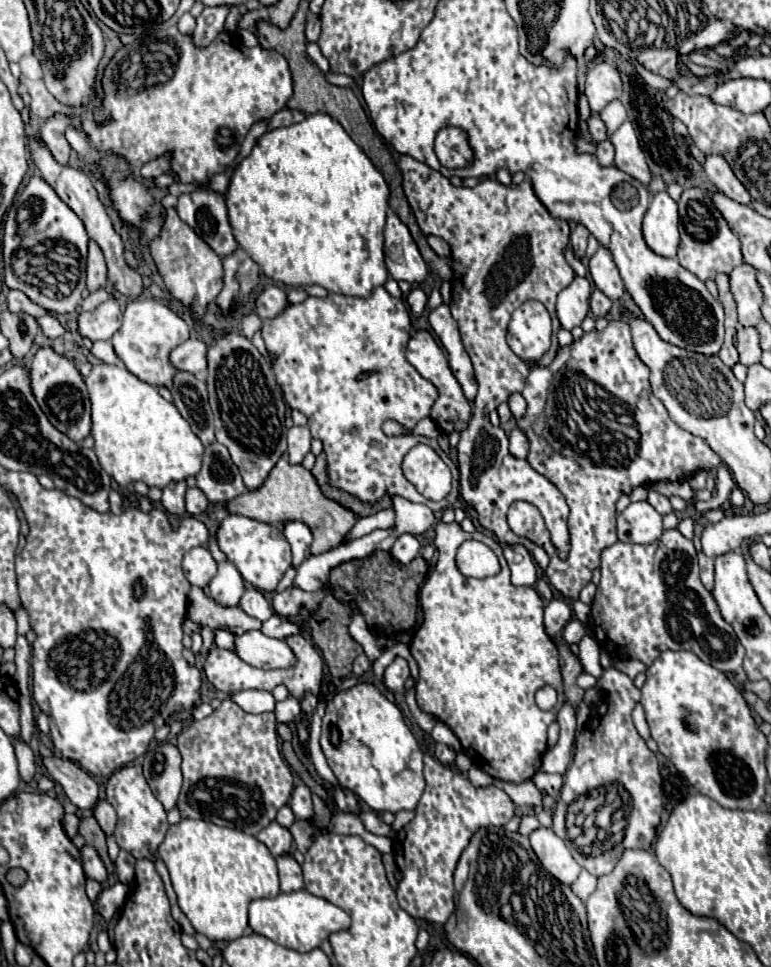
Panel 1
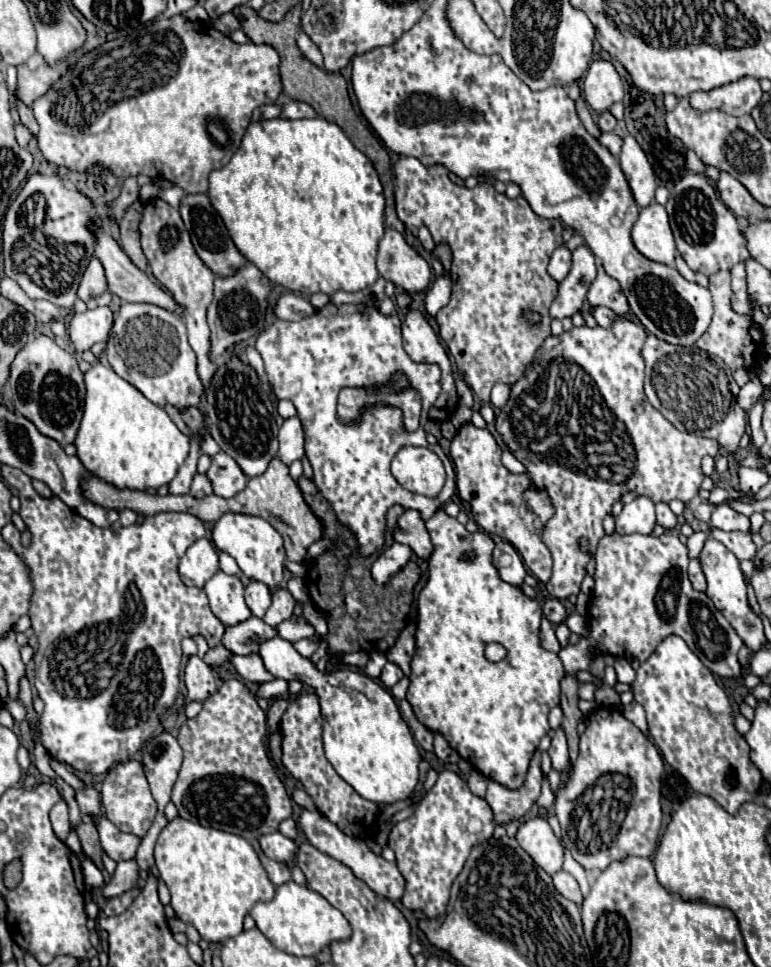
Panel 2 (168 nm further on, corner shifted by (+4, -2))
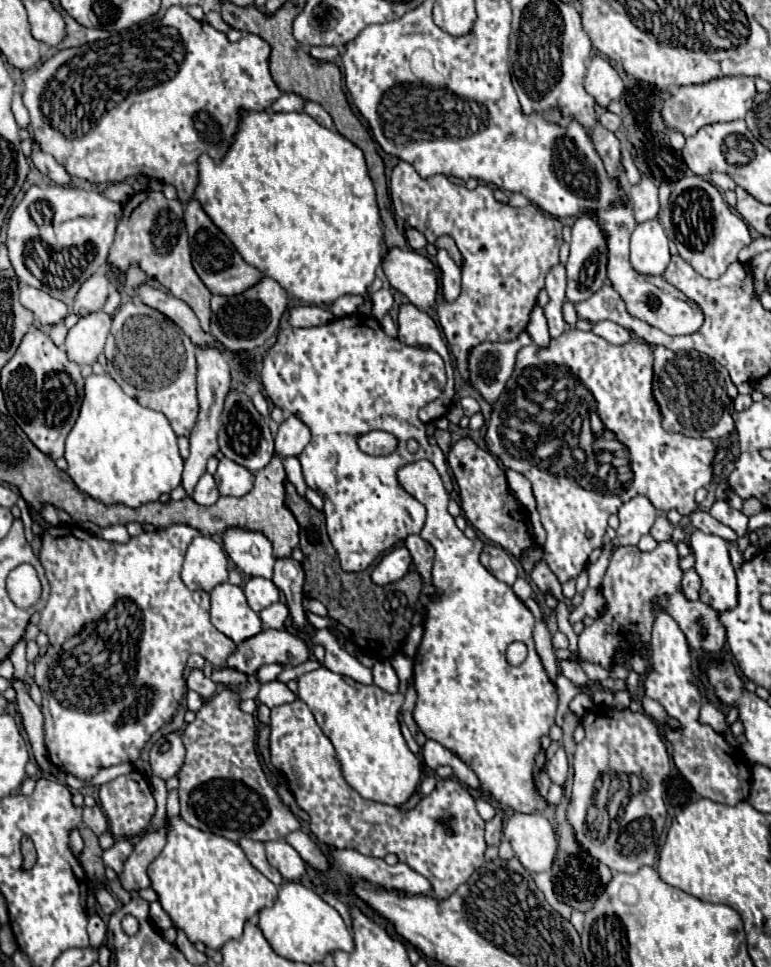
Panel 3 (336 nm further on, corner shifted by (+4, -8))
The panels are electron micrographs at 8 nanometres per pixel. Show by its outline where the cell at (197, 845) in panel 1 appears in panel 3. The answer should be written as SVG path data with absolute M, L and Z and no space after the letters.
M177 789L169 791L167 815L171 817L171 825L169 825L167 845L163 847L159 857L149 865L149 871L147 871L149 879L151 879L151 887L155 889L159 903L165 909L165 913L171 917L175 929L181 929L191 943L201 941L211 949L221 949L227 941L241 937L243 925L249 917L253 917L257 911L271 907L275 903L277 887L249 863L249 859L245 857L245 853L241 851L239 845L235 845L233 841L229 841L221 835L205 833L201 829L187 825L179 817L175 803L179 803Z

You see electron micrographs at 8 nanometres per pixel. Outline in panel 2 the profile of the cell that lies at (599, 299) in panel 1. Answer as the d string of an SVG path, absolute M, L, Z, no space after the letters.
M593 307L591 313L593 313L593 317L597 319L597 323L599 323L601 327L609 327L609 325L613 323L613 319L615 319L615 313L609 311L607 307Z

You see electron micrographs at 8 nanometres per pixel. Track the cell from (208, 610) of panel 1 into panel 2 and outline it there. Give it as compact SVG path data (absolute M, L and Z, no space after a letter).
M249 617L247 621L225 627L225 635L221 643L237 655L249 655L249 653L257 653L257 647L261 641L271 639L275 635L277 635L275 629L269 627L263 619Z

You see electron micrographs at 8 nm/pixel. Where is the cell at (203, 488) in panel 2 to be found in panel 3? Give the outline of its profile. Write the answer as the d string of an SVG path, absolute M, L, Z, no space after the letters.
M205 473L205 475L199 479L199 483L197 483L197 487L195 487L195 491L193 491L191 497L193 497L199 505L213 505L213 503L219 499L219 491L217 491L217 483L215 483L213 475Z

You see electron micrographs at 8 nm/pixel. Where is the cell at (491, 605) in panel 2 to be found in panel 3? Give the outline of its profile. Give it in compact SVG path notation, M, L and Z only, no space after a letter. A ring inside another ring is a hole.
M429 461L409 463L399 469L401 485L425 505L427 519L421 529L421 537L435 549L433 563L433 585L443 595L429 599L427 621L423 641L415 655L413 679L417 689L417 705L413 711L415 723L425 733L427 739L441 743L451 749L463 763L467 763L481 781L481 793L501 807L509 807L519 813L543 811L549 803L539 795L533 781L535 755L541 751L541 737L549 733L549 727L555 723L557 711L557 689L549 681L539 655L533 647L533 627L535 617L523 605L513 589L497 581L481 563L479 553L483 549L481 539L467 539L463 531L455 525L455 519L447 511L449 495L441 483L437 469ZM513 641L523 641L529 649L527 659L513 667L505 659L505 649Z

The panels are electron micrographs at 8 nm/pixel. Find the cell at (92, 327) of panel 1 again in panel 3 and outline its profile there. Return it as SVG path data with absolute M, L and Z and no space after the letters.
M103 311L81 317L67 333L67 357L79 365L93 365L103 353L111 329L111 317Z

